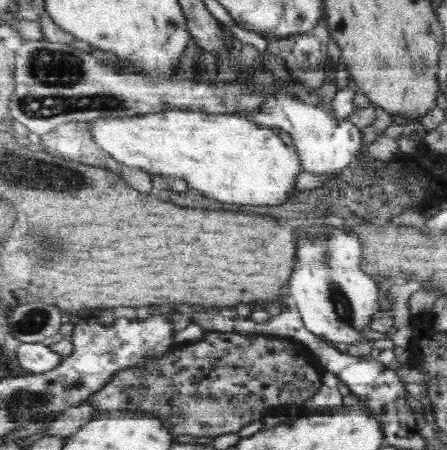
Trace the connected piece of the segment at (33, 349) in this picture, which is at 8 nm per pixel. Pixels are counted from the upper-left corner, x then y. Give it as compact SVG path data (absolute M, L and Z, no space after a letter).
M22 342L17 348L16 358L24 368L24 373L42 374L55 369L61 363L63 356L42 343Z

